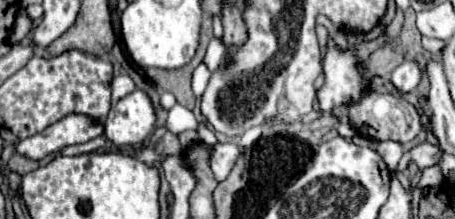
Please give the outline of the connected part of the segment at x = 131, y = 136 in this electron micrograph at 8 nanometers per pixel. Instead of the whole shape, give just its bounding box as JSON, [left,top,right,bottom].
[105,89,157,147]

